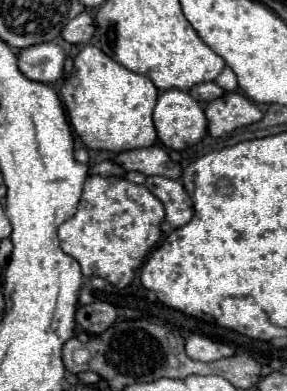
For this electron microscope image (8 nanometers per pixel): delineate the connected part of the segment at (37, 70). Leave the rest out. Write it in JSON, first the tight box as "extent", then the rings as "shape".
{"extent":[17,43,65,83],"shape":[[[39,43],[35,47],[25,47],[17,55],[19,71],[39,83],[55,83],[63,77],[65,53],[57,43]]]}

